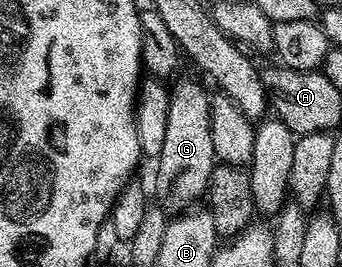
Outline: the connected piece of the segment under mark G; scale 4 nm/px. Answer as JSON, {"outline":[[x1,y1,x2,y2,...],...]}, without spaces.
{"outline":[[179,76,169,88,170,108,166,119,165,140,162,143,162,151,155,160,154,187,157,195,162,197,161,206,170,213,183,212,195,204,192,203,195,199,201,200,205,196,217,160,211,135,210,95,198,82,188,77,181,77]]}

